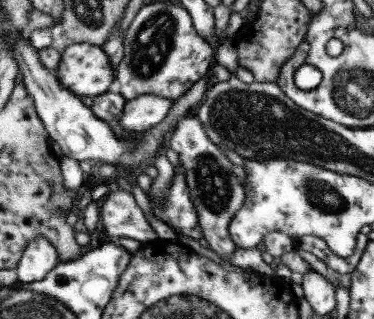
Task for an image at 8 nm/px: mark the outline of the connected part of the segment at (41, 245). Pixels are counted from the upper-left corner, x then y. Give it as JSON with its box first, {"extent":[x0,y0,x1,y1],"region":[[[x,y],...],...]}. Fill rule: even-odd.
{"extent":[17,238,60,282],"region":[[[45,238],[29,242],[17,265],[18,280],[35,282],[43,280],[60,263],[57,248]]]}

